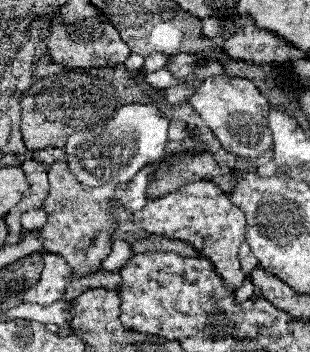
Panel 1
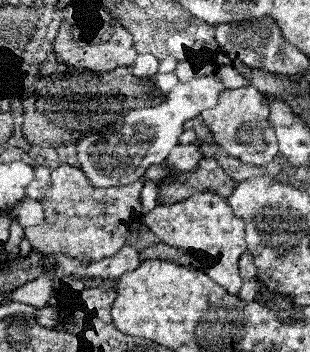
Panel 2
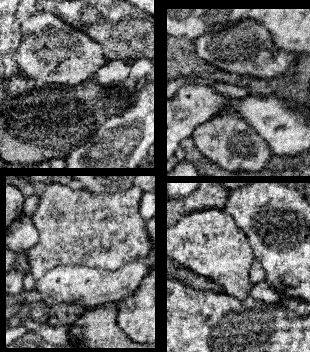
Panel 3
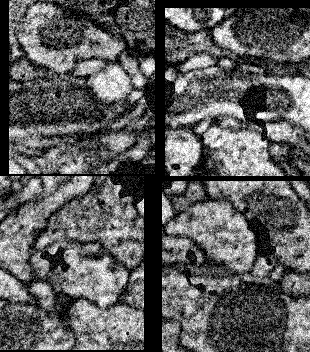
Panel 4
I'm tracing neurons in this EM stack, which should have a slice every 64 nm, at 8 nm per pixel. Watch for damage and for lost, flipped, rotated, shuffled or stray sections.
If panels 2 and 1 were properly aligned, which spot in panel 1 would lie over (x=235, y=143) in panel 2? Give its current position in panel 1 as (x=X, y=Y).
(x=227, y=134)

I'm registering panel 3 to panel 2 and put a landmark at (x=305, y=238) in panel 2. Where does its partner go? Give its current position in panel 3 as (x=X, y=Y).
(x=309, y=239)

